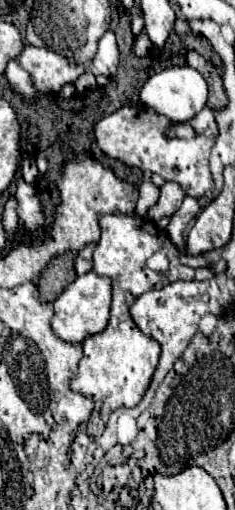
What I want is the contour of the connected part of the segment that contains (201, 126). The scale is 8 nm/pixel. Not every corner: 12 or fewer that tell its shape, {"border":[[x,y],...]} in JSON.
{"border":[[124,106],[96,124],[98,146],[200,198],[214,188],[218,136],[208,106],[194,140],[166,138],[170,120]]}

